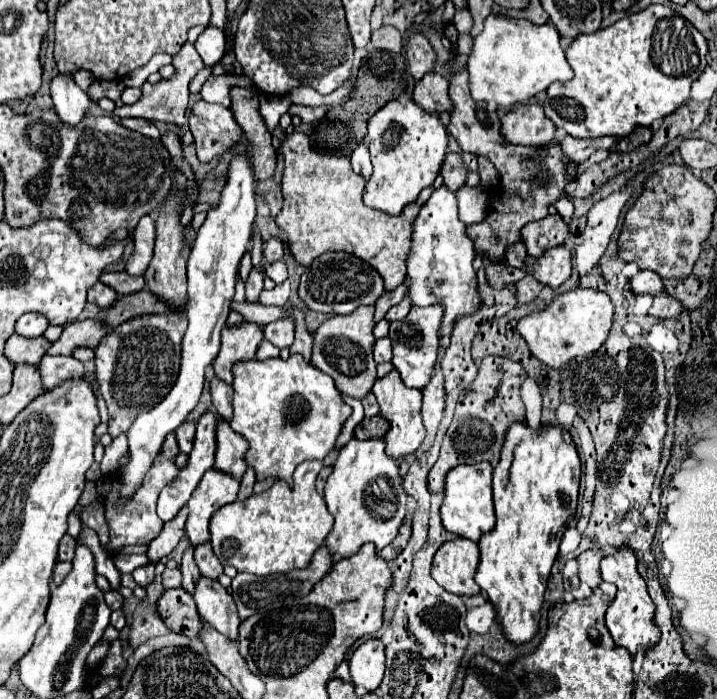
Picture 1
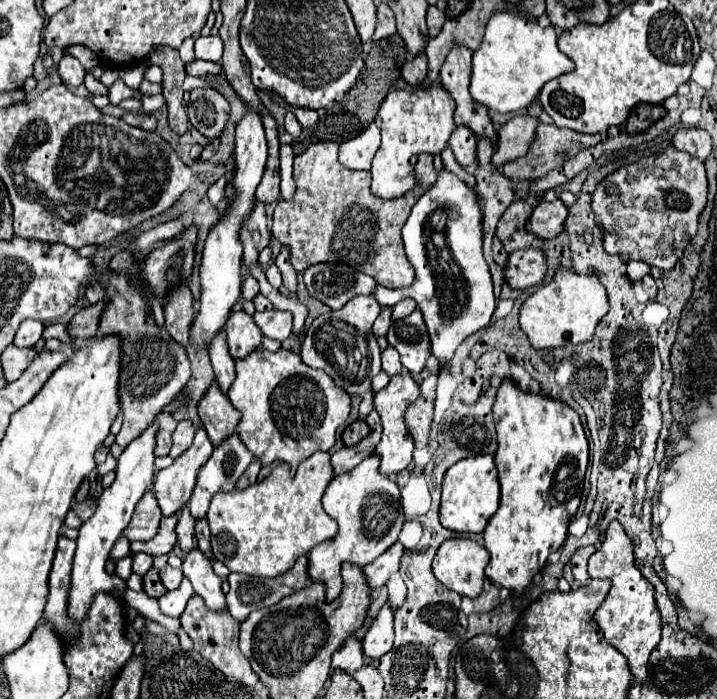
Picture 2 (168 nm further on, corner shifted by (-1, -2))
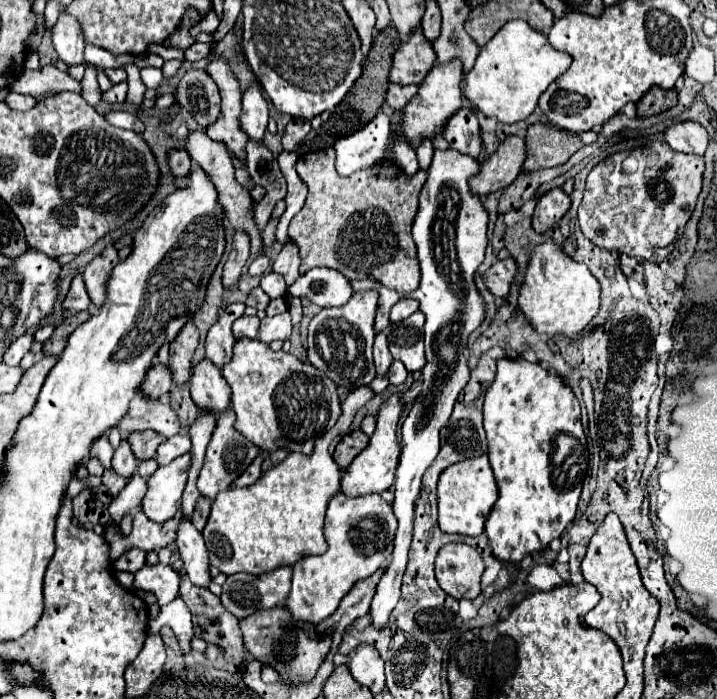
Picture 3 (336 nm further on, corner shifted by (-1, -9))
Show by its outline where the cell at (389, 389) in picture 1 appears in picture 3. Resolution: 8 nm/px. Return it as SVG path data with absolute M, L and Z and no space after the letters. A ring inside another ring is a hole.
M390 396L390 400L384 402L384 406L378 412L378 426L374 436L370 438L368 446L354 458L354 462L350 464L348 472L342 476L340 482L340 490L346 496L364 496L364 494L382 494L384 490L388 490L394 484L394 472L398 466L398 458L400 458L400 444L396 440L396 426L400 420L400 412L402 412L402 402L400 396Z

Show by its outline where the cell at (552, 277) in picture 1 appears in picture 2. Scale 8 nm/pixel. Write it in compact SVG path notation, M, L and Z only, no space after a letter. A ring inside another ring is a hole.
M530 247L530 249L516 251L510 255L504 275L510 287L526 289L526 287L542 285L546 271L548 271L548 265L546 265L544 251Z

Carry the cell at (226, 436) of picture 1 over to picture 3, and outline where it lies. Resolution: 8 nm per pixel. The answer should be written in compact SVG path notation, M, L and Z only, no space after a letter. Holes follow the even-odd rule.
M200 360L194 366L194 374L190 378L192 400L198 408L208 408L216 414L230 408L230 390L222 376L222 372L208 360Z

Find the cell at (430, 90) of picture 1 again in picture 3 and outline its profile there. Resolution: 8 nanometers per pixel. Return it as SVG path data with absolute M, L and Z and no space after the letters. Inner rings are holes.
M422 28L412 30L406 42L394 52L394 64L390 70L390 82L394 84L420 84L428 70L434 66L436 54L432 42L426 40Z

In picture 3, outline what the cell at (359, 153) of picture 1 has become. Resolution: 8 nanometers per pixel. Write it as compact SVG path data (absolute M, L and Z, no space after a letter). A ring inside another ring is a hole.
M378 112L372 122L368 122L362 130L338 138L334 142L336 158L338 158L338 174L350 176L356 170L368 168L384 158L386 146L390 138L390 118L384 112Z

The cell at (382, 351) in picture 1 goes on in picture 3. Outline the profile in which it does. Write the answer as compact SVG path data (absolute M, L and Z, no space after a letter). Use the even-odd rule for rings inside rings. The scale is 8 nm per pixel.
M394 360L394 364L390 366L390 372L388 372L390 384L402 384L406 380L406 376L408 376L408 372L406 372L404 364L398 362L398 360Z

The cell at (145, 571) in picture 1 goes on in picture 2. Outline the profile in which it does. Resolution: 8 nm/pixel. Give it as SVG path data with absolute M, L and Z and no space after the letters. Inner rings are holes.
M136 553L136 555L132 555L132 557L134 557L134 563L132 563L134 573L146 575L146 573L150 571L150 567L152 567L152 557L146 555L146 553Z

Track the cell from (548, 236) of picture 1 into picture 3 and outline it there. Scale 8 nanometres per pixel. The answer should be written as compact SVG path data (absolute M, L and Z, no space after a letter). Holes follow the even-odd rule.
M552 188L550 192L542 194L538 198L534 216L532 216L532 226L536 232L546 232L548 228L556 226L560 218L568 212L570 208L570 196L562 188Z

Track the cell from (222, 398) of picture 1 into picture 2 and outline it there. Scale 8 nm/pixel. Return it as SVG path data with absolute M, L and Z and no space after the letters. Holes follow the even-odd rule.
M220 331L218 337L210 343L208 353L210 353L212 367L214 367L216 383L218 383L222 393L228 393L228 389L232 387L230 383L236 379L236 373L234 373L234 359L228 355L228 345L226 345L224 331Z

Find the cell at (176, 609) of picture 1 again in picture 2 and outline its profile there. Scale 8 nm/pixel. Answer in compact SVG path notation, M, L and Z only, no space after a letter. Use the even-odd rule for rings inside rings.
M154 567L148 571L148 575L144 575L144 591L150 597L162 597L166 593L166 587L162 587L160 577L158 577L158 571Z

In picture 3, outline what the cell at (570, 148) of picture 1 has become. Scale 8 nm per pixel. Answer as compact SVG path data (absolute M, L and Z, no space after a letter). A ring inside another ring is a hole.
M530 124L526 134L526 160L524 166L560 166L584 144L596 142L596 132L572 134L558 130L552 124Z

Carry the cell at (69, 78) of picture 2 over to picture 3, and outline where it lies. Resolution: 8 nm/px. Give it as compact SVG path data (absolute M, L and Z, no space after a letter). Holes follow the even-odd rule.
M66 8L60 10L60 18L52 28L52 42L58 56L68 64L82 64L84 62L84 34L76 18L72 18Z

